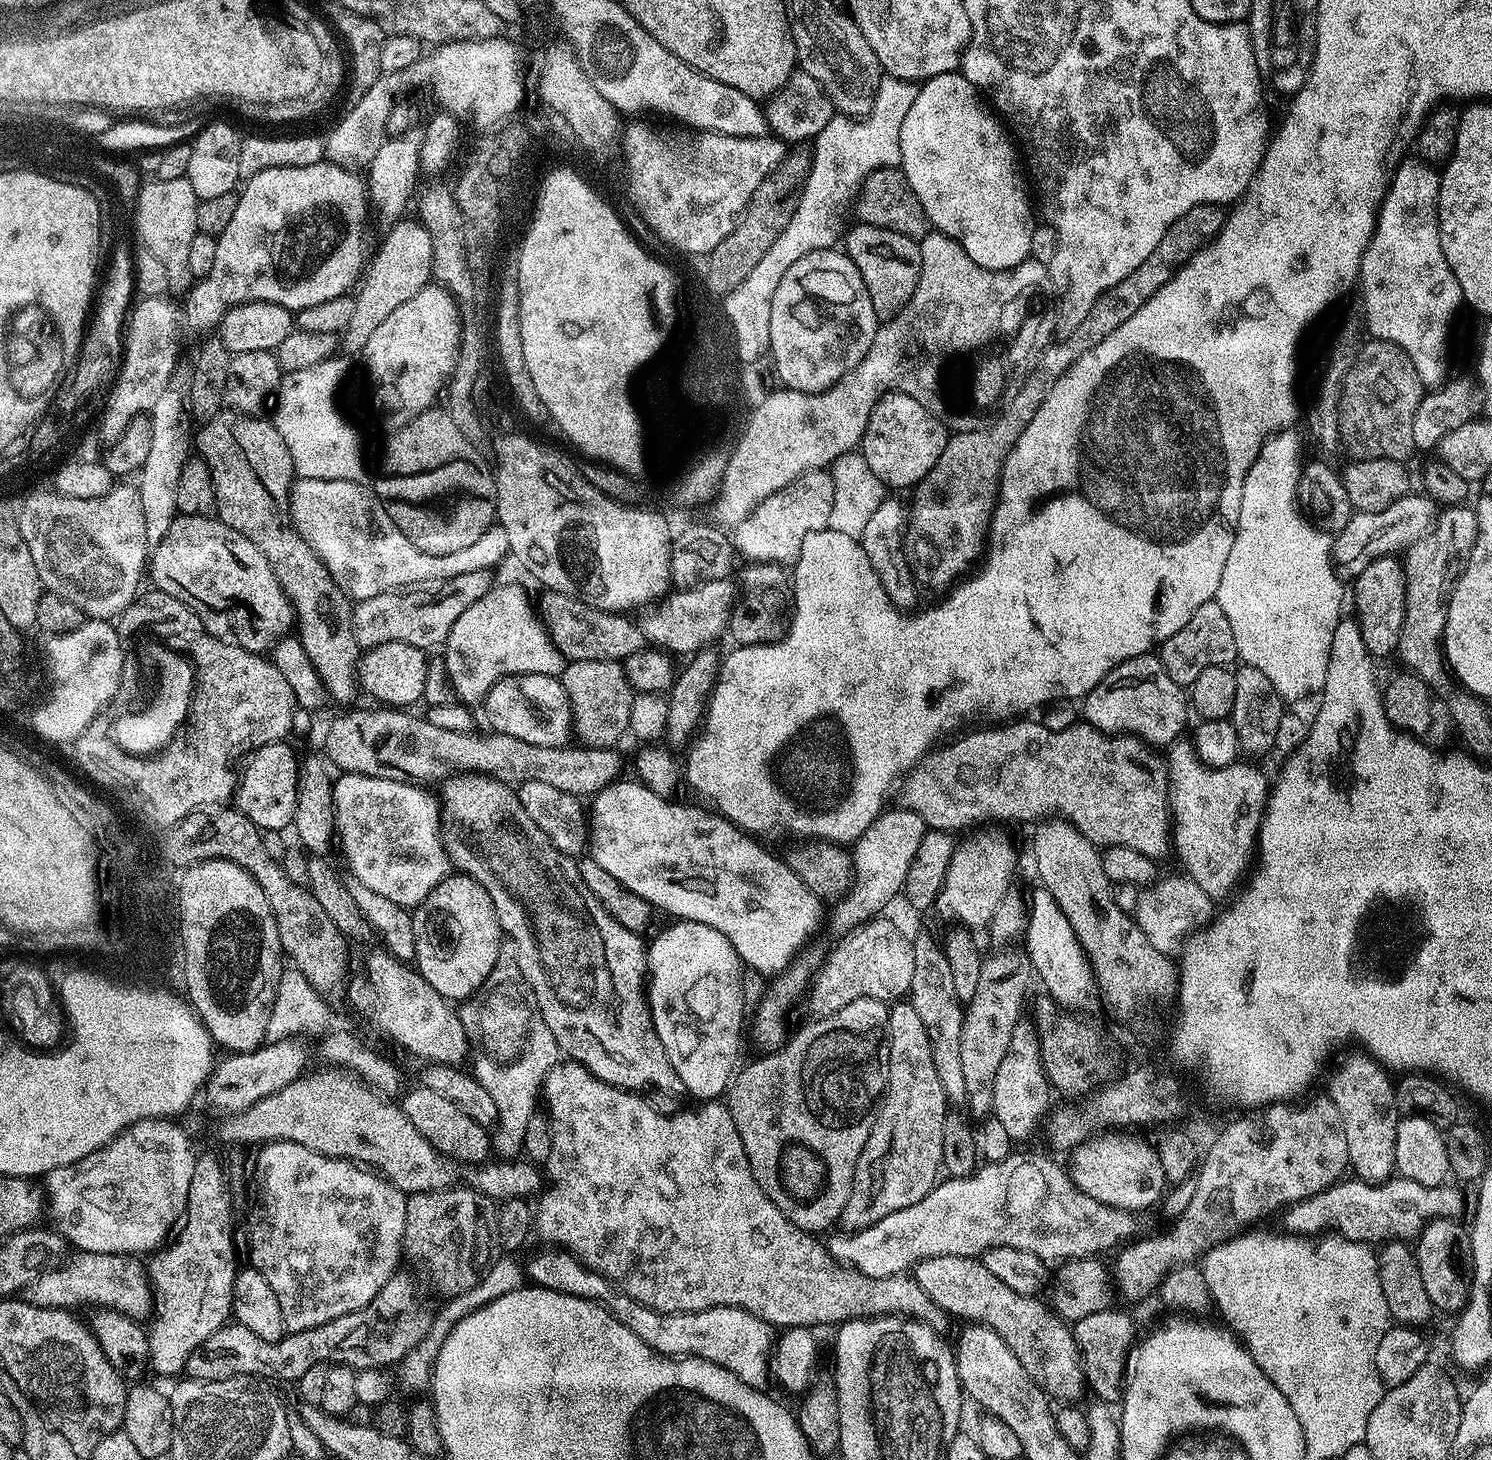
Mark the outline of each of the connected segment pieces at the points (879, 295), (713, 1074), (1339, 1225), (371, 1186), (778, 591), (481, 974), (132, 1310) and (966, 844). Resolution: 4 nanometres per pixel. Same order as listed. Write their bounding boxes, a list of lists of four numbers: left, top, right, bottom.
[[843,222,922,321],[647,920,746,1102],[1286,1178,1464,1242],[248,1140,408,1332],[726,563,794,648],[412,874,502,1002],[26,1251,154,1322],[938,832,1016,930]]

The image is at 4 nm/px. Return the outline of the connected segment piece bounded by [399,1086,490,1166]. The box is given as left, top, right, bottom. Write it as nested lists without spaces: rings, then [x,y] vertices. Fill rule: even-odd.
[[[416,1086],[413,1092],[406,1092],[403,1093],[404,1100],[399,1101],[401,1110],[406,1118],[410,1118],[414,1130],[418,1130],[418,1134],[422,1134],[422,1138],[426,1138],[426,1142],[430,1142],[430,1146],[441,1157],[449,1161],[452,1159],[461,1160],[464,1164],[476,1164],[475,1166],[483,1165],[489,1159],[490,1132],[485,1125],[474,1122],[474,1118],[466,1118],[466,1114],[462,1114],[462,1110],[458,1110],[450,1098],[442,1098],[442,1094],[434,1090]]]

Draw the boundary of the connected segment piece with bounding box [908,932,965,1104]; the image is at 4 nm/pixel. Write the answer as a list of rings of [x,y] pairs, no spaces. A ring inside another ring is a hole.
[[[920,932],[913,935],[911,944],[914,954],[914,973],[910,991],[908,993],[908,1002],[914,1006],[914,1010],[921,1018],[922,1024],[926,1026],[927,1036],[931,1042],[931,1058],[934,1061],[934,1068],[939,1072],[939,1081],[943,1084],[944,1093],[946,1093],[949,1103],[963,1101],[965,1083],[962,1082],[962,1058],[961,1058],[961,1026],[964,1021],[964,1011],[962,1000],[957,996],[953,983],[953,975],[948,965],[948,960],[944,954],[941,945],[926,932]]]

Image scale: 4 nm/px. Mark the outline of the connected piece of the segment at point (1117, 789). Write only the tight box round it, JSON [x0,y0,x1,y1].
[899,718,1170,861]

